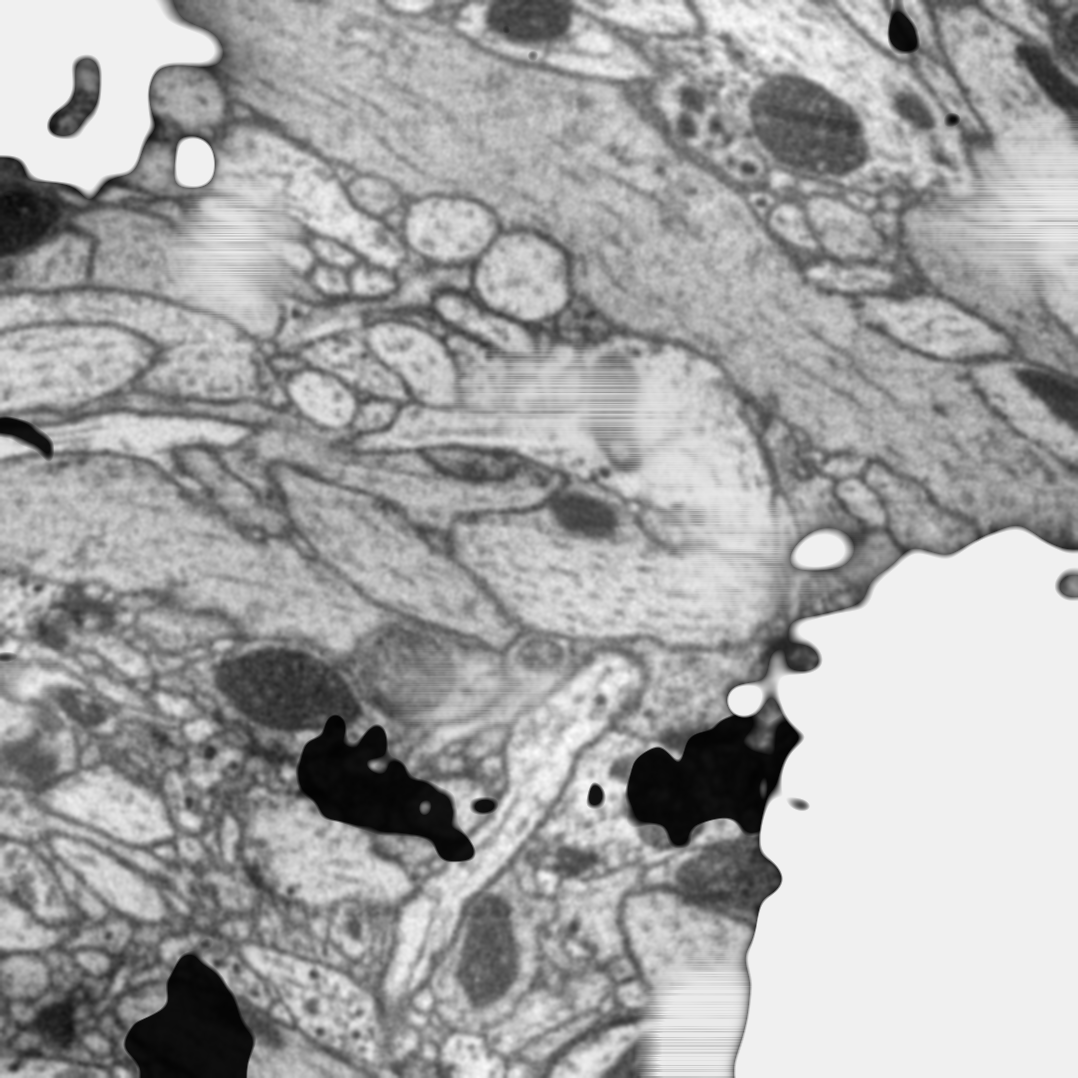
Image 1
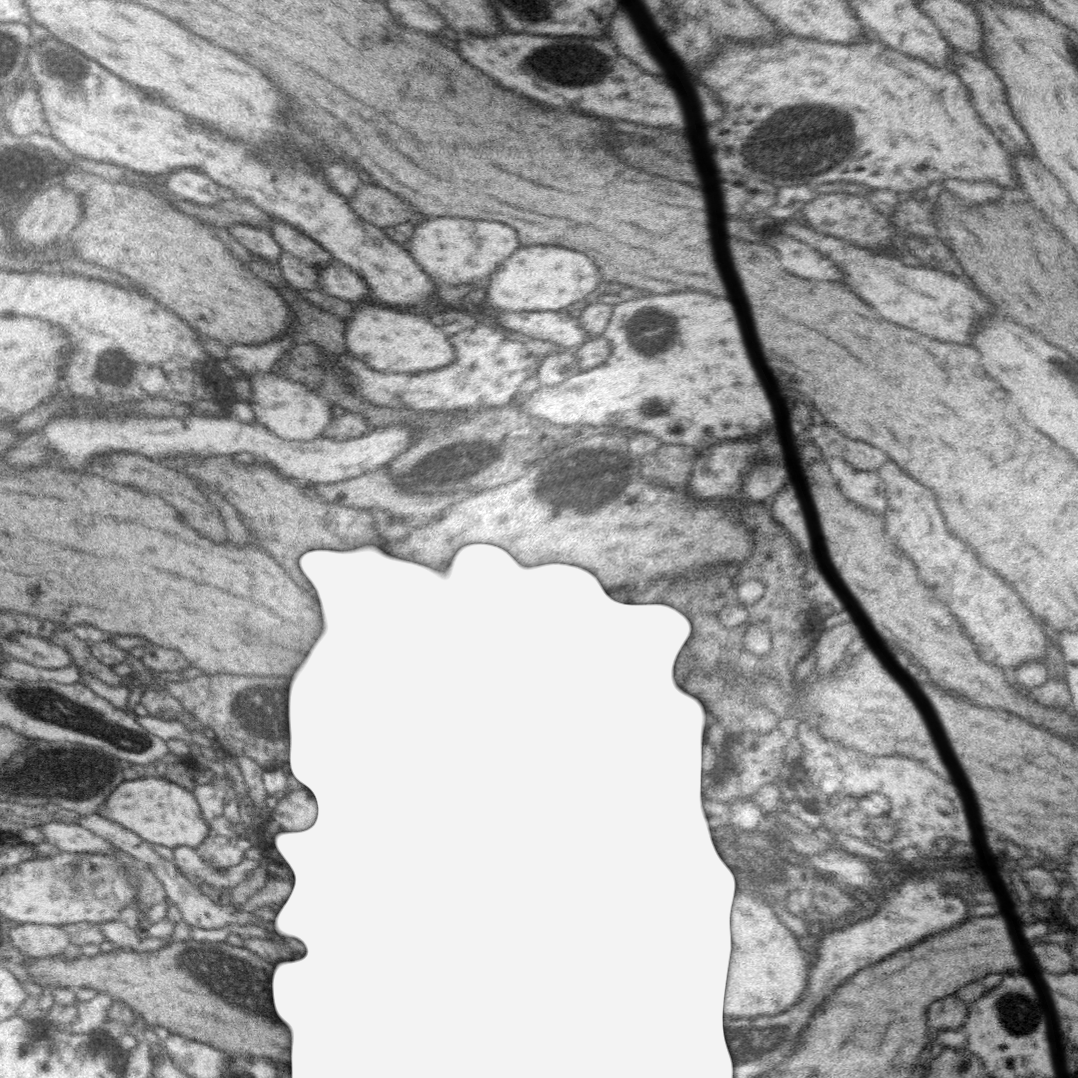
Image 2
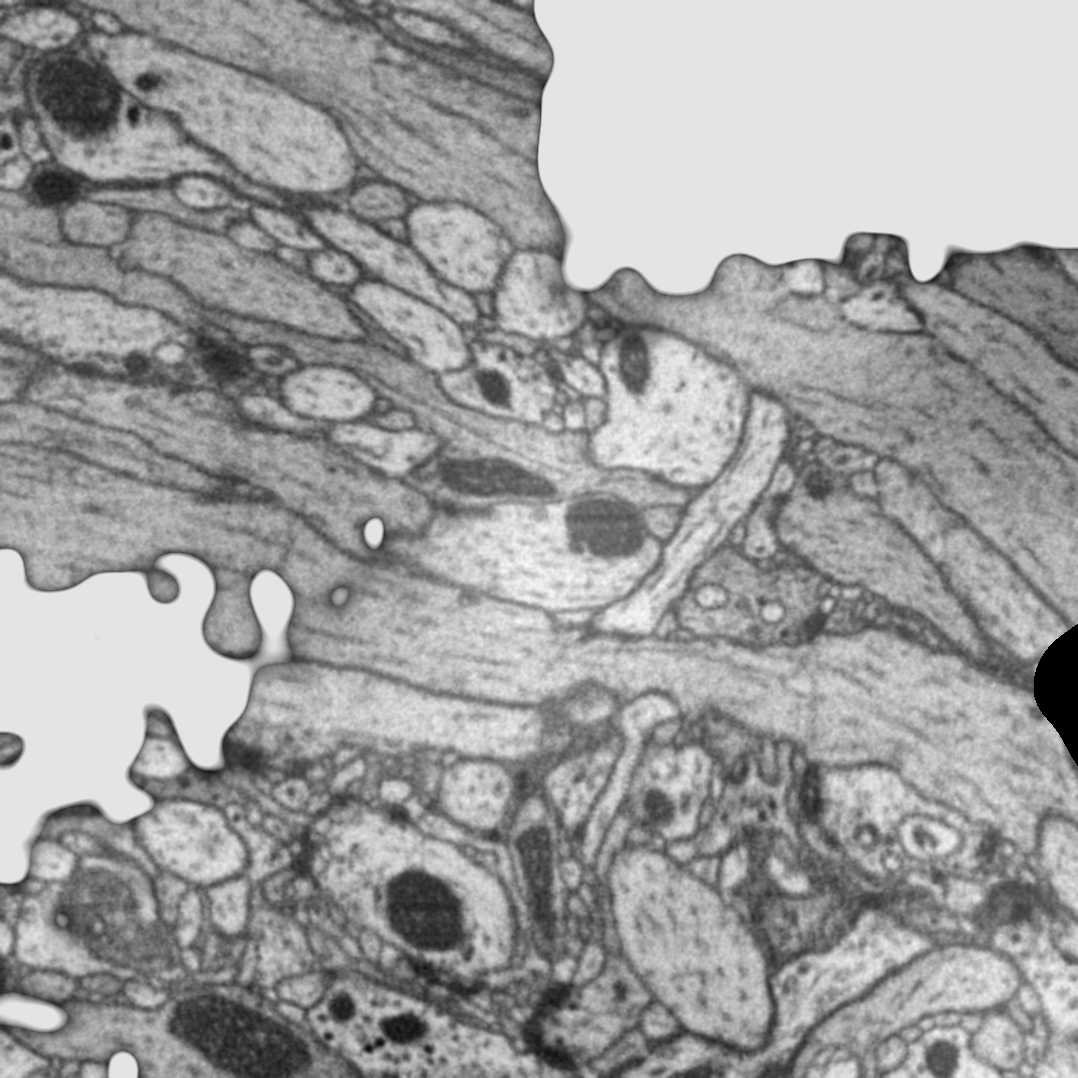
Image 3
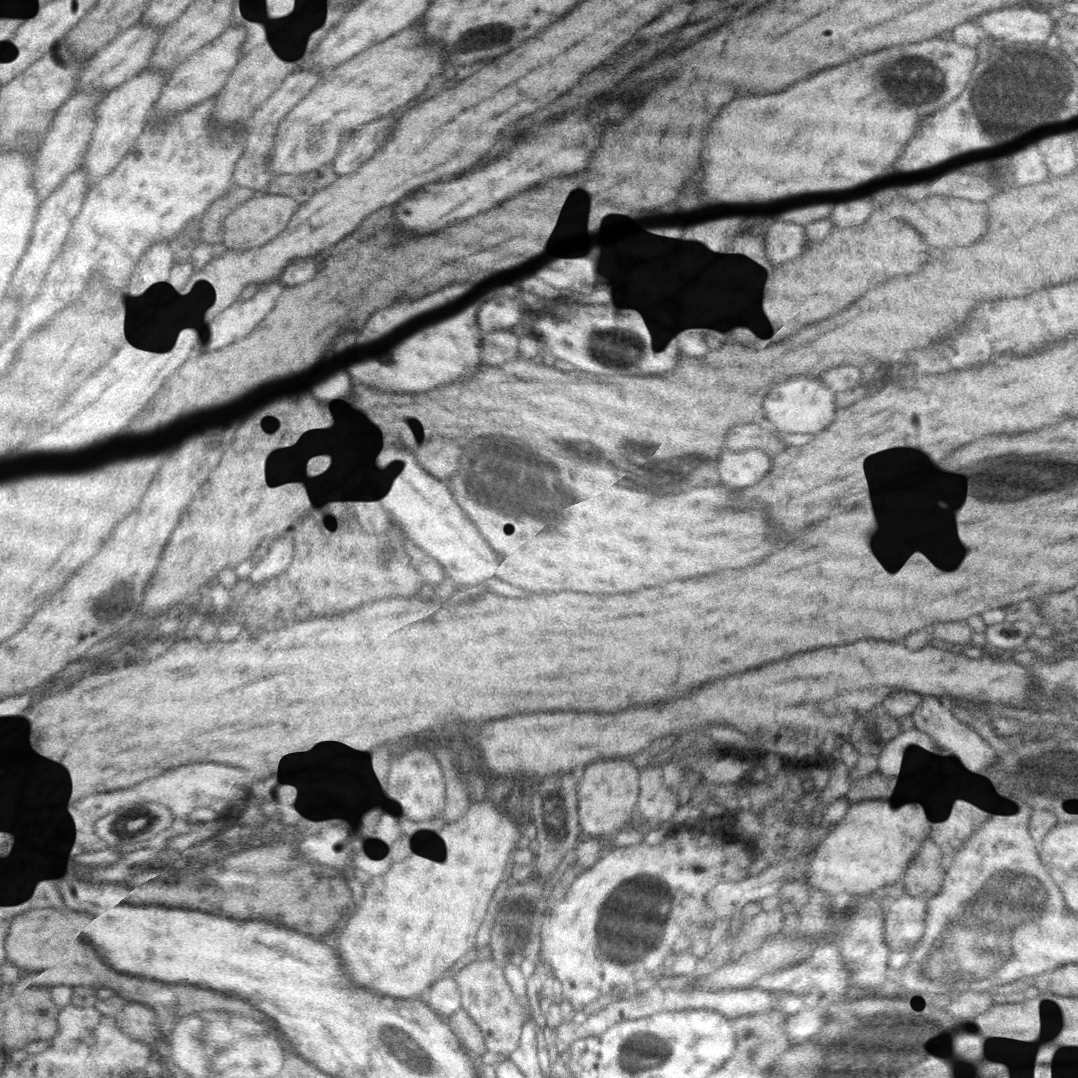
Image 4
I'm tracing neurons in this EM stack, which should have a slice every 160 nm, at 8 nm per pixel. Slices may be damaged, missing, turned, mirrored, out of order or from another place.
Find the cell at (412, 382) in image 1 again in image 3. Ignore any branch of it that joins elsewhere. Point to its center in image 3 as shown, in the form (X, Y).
(435, 339)

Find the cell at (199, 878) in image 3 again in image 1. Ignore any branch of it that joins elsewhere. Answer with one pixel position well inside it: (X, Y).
(110, 801)

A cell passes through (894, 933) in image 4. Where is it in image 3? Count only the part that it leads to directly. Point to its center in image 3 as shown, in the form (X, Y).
(188, 929)

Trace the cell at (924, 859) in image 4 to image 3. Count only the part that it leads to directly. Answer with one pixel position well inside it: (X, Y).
(169, 890)

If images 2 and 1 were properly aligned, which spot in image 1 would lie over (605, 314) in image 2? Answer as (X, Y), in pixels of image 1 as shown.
(568, 334)

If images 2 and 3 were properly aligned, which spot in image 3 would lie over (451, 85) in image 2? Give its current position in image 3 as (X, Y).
(410, 66)

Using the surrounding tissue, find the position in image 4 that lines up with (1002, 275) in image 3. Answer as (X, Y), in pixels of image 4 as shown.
(107, 300)

